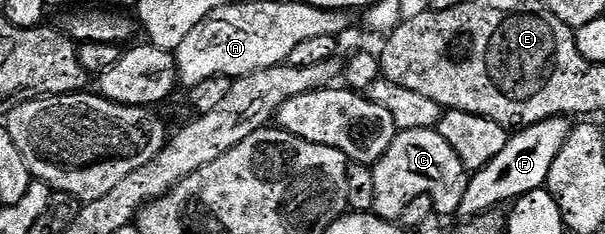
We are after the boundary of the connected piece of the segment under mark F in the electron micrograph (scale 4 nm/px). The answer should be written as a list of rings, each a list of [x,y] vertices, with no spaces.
[[[557,117],[528,125],[514,133],[502,152],[470,177],[468,190],[459,211],[460,215],[465,215],[465,218],[480,216],[501,206],[497,204],[507,200],[516,201],[517,198],[544,187],[550,168],[561,152],[563,144],[568,140],[572,127],[568,117]]]

